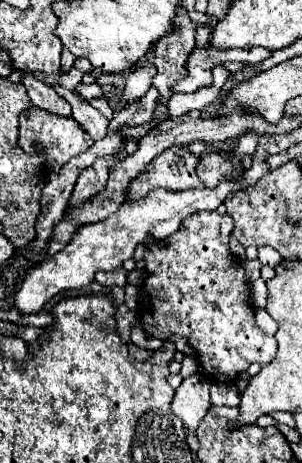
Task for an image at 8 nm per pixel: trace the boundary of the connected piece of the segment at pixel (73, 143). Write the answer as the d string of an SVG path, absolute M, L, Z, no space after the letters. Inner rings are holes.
M30 107L26 113L20 115L20 137L18 145L28 155L42 155L46 161L56 161L60 167L66 165L72 157L80 155L88 149L88 143L84 139L84 133L80 131L80 125L74 121L74 117L58 117L48 113L46 109Z

